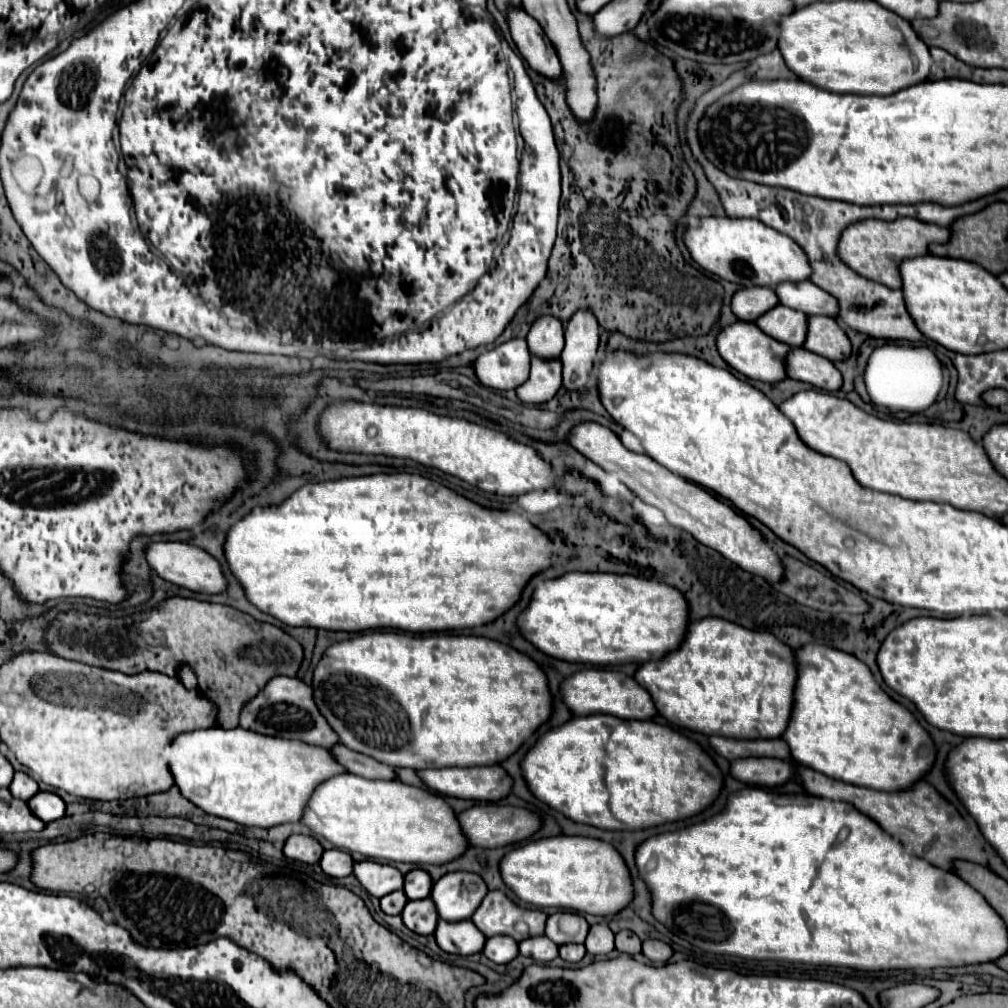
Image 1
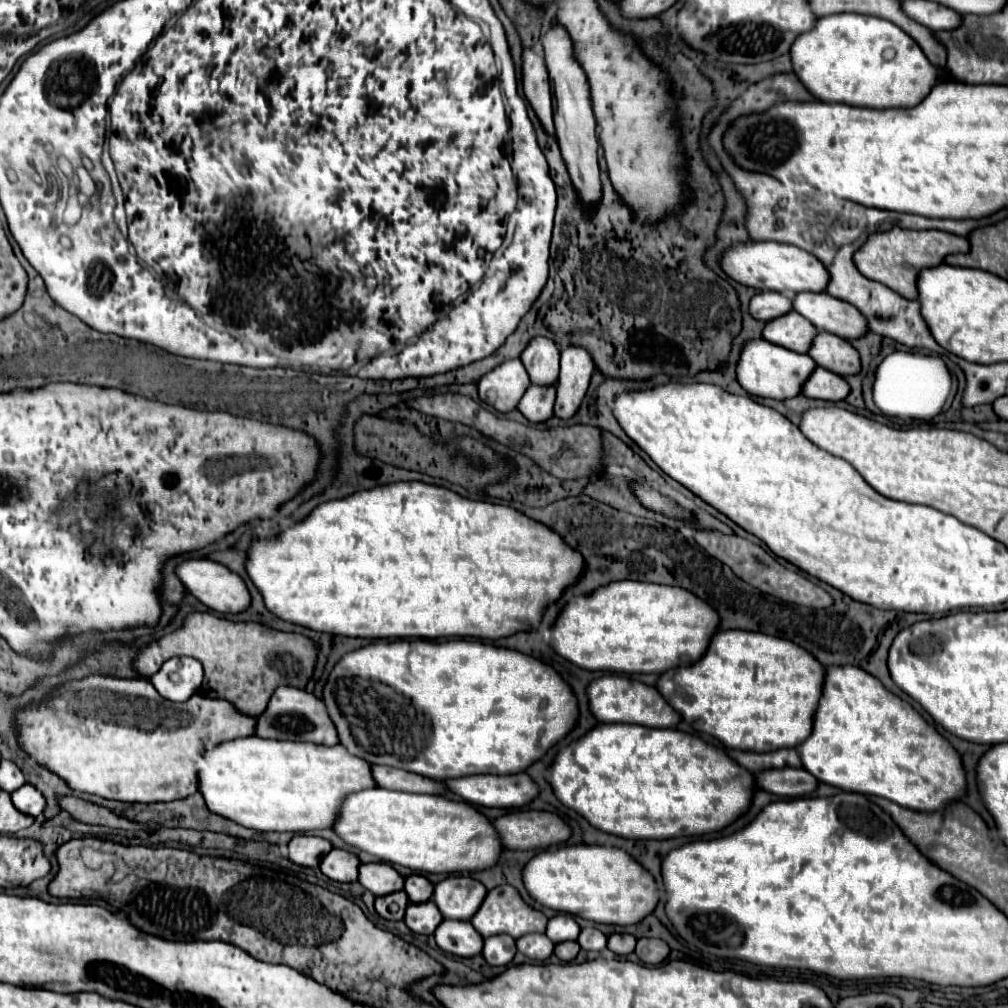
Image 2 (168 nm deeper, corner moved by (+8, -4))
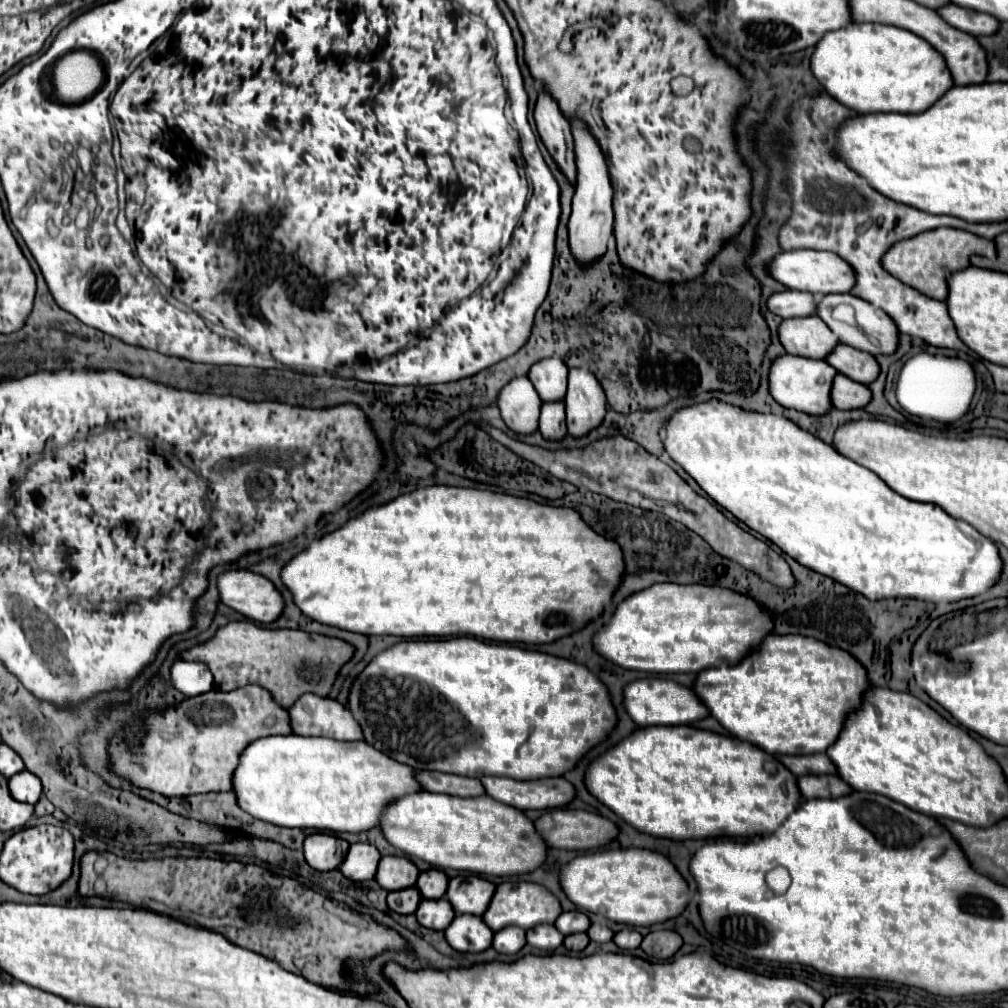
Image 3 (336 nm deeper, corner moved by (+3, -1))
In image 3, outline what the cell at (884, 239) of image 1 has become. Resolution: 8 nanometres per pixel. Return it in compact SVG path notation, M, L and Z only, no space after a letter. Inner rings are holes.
M936 228L936 230L922 232L914 238L908 238L908 240L902 240L902 242L894 244L884 254L882 264L898 280L910 284L912 288L920 290L922 294L926 294L930 298L936 298L936 300L944 302L948 298L948 278L950 278L950 274L954 274L962 268L968 268L972 254L994 258L996 256L994 240L980 238L976 234L956 230L956 228ZM962 256L964 256L964 266L962 266Z

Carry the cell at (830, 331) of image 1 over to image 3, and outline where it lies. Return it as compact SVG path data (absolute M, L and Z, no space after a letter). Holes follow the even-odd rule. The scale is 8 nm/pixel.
M838 344L838 348L826 358L826 362L834 366L840 374L860 384L870 384L880 374L880 364L872 354L856 350L846 344Z

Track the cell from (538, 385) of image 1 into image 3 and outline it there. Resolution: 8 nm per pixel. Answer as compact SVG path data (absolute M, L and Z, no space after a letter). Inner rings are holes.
M544 402L540 414L540 432L544 440L564 440L566 430L566 414L562 402Z

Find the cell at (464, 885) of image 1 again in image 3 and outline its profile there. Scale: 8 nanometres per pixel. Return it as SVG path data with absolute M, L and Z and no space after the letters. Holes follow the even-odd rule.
M460 874L450 880L446 898L450 900L456 914L482 916L494 896L496 886L478 874Z

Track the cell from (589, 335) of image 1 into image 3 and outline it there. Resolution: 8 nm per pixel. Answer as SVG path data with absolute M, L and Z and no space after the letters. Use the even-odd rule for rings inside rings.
M572 368L566 394L566 422L574 438L582 438L598 428L606 416L606 394L598 380L582 368Z

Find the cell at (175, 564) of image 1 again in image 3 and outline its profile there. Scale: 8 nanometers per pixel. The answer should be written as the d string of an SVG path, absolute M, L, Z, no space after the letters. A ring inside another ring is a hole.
M250 570L224 572L218 578L218 590L226 606L256 622L274 622L284 612L280 590L268 578Z

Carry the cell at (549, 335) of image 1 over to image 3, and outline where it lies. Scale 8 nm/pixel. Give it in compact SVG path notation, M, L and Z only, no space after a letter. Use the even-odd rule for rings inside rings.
M560 358L540 360L540 364L534 364L530 368L528 378L534 384L542 402L560 402L560 400L564 400L568 368L564 366L564 362Z

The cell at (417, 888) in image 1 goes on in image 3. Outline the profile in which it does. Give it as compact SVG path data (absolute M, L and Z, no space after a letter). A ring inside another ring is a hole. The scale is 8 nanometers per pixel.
M426 870L418 876L416 886L420 888L424 898L442 898L448 888L448 876L442 870Z

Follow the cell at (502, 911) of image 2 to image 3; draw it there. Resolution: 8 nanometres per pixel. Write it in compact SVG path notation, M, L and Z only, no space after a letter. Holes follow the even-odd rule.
M502 882L496 888L496 894L482 918L496 932L510 924L526 928L526 930L536 924L554 924L560 914L562 914L562 906L548 888L534 882Z

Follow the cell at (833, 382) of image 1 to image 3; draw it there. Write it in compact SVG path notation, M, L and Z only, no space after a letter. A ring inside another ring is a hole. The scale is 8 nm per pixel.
M838 374L832 386L832 402L840 410L858 410L868 406L872 400L872 392L868 386L858 384L844 374Z

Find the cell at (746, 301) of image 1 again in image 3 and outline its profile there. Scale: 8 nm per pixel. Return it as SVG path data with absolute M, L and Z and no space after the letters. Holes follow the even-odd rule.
M786 290L780 294L772 294L768 300L768 310L782 318L804 318L816 314L816 298L808 292Z

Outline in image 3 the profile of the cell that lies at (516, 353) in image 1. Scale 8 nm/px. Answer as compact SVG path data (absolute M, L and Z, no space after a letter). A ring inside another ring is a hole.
M526 376L506 384L498 396L502 418L516 434L534 434L538 430L540 404L542 400Z

